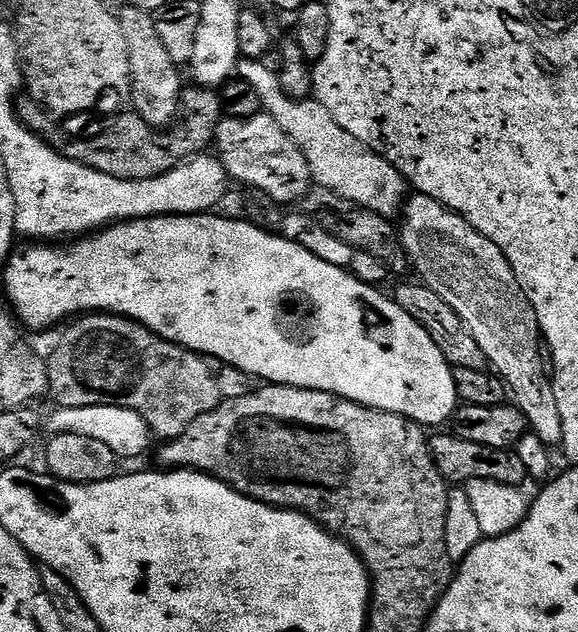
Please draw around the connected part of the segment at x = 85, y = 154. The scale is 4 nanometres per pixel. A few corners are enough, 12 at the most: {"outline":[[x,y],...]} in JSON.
{"outline":[[189,85],[171,128],[124,112],[87,142],[27,96],[16,114],[64,158],[118,180],[150,180],[199,158],[225,113]]}

